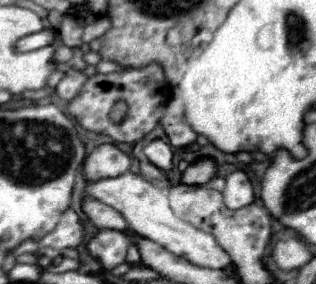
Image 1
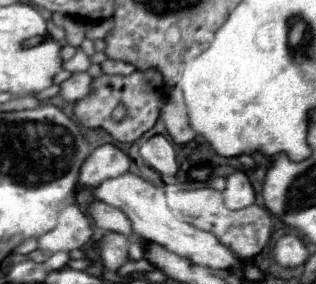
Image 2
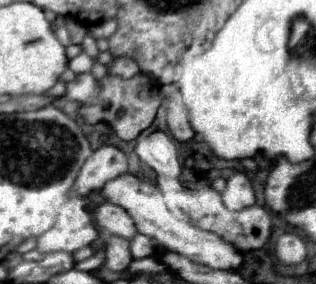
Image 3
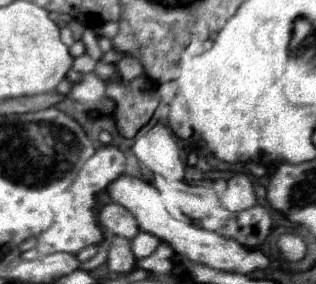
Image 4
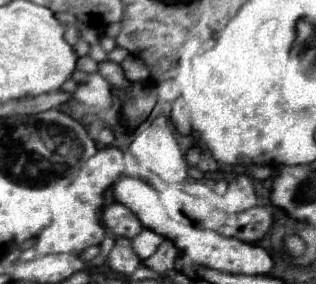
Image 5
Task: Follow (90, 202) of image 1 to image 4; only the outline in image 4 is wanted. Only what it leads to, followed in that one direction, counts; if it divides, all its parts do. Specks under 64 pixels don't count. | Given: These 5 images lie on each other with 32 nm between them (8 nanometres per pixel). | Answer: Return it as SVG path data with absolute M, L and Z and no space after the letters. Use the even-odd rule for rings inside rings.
M106 204L100 208L100 226L112 236L124 236L128 240L140 232L136 218L120 204Z

